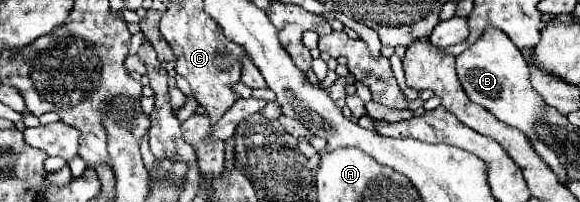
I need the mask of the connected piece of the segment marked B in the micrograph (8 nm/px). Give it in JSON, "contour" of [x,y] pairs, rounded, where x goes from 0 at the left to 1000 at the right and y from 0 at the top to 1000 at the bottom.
{"contour":[[[852,134],[838,144],[814,233],[786,282],[786,361],[803,470],[817,510],[831,520],[876,629],[900,649],[921,698],[934,698],[934,678],[924,658],[924,619],[934,609],[941,510],[914,421],[914,332],[897,243],[866,153]]]}

